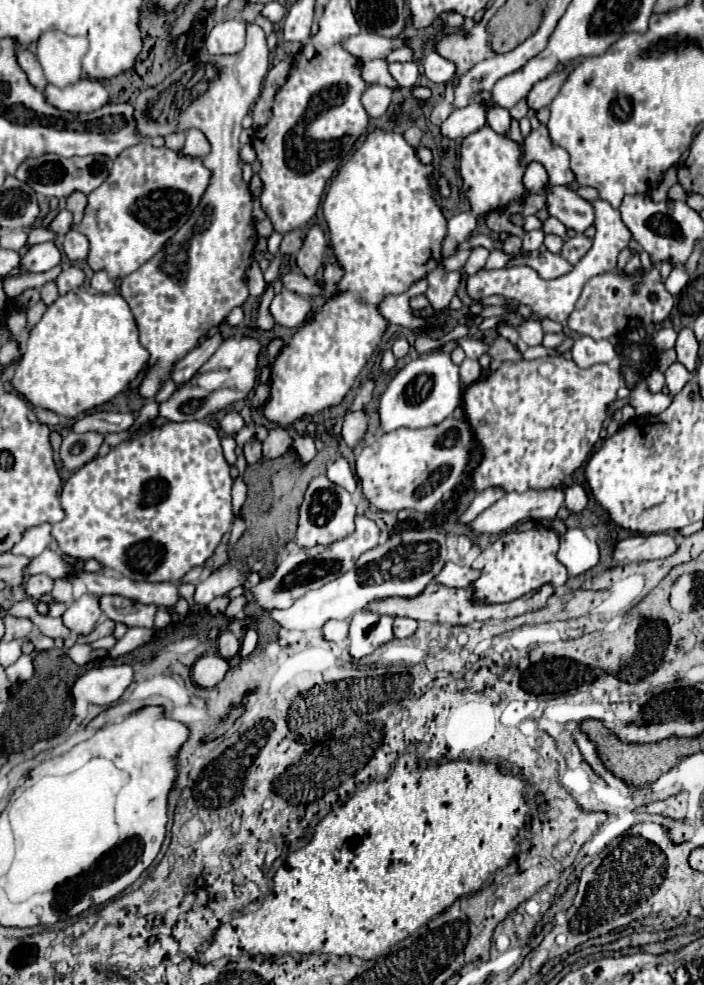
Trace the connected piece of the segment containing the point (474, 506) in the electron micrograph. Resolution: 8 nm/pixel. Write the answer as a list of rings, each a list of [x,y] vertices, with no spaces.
[[[488,488],[488,490],[484,490],[484,492],[480,492],[476,498],[474,498],[474,502],[470,504],[470,508],[458,518],[458,522],[460,524],[466,524],[466,522],[470,522],[470,520],[474,520],[480,512],[484,512],[488,506],[492,506],[496,500],[500,500],[504,496],[504,490],[500,490],[500,488]]]

